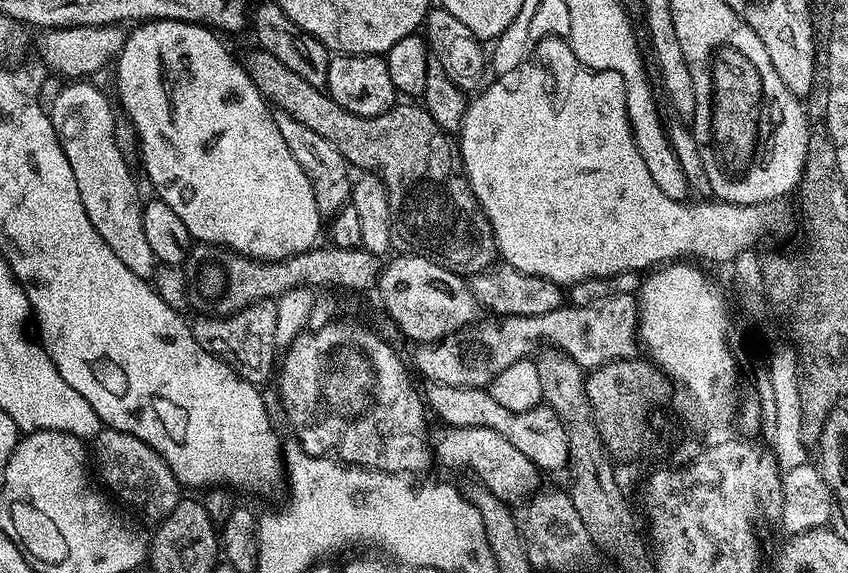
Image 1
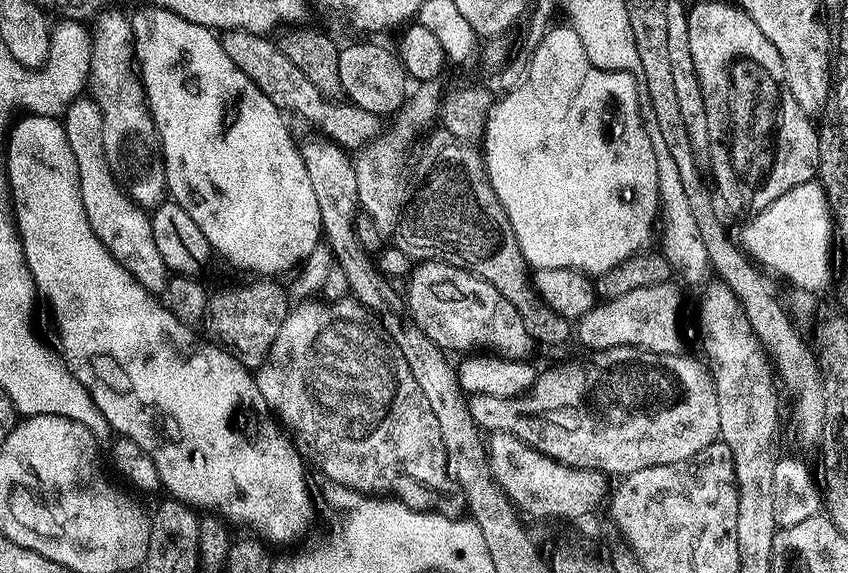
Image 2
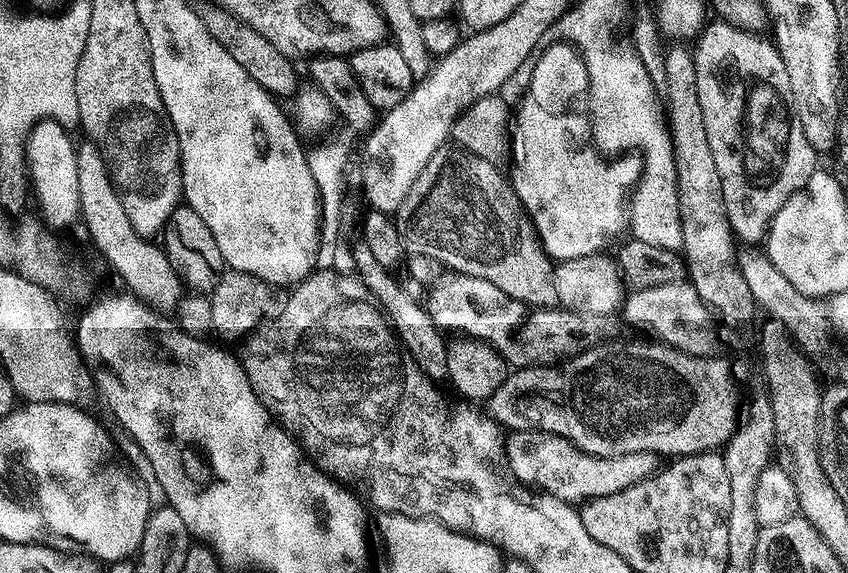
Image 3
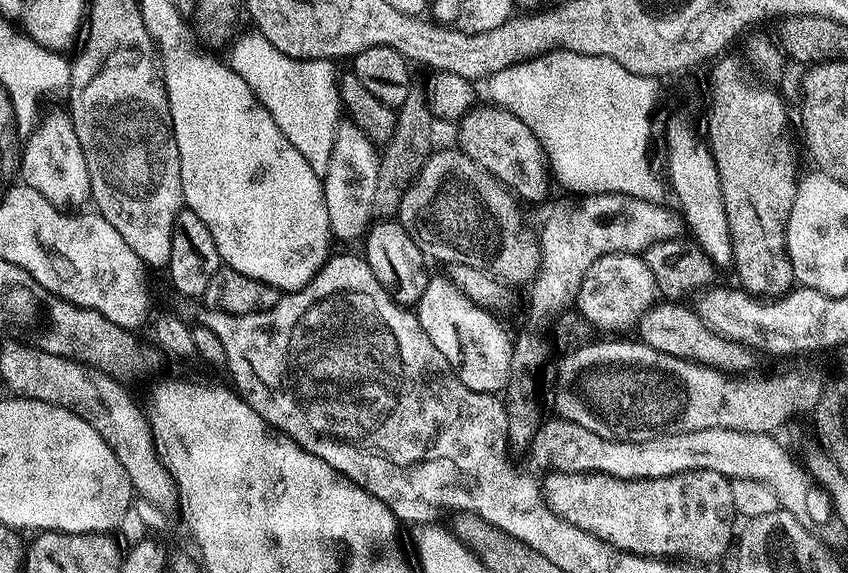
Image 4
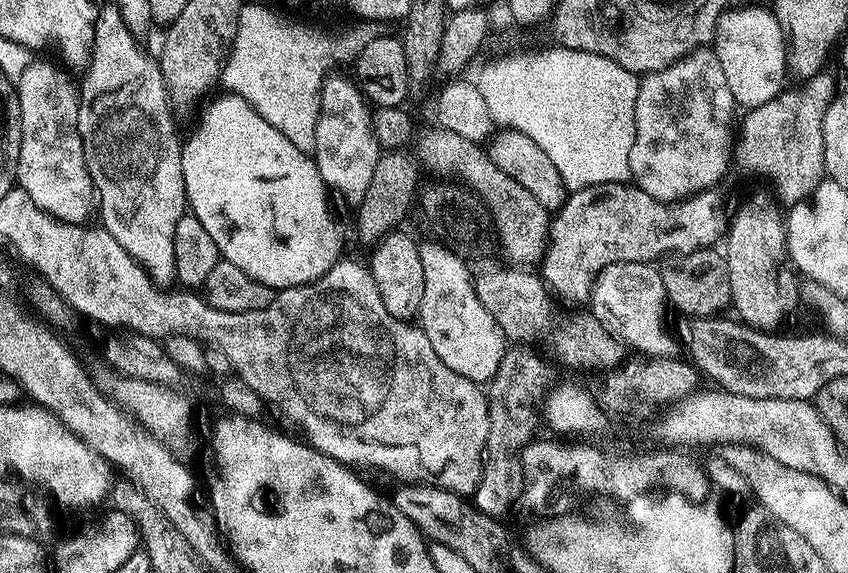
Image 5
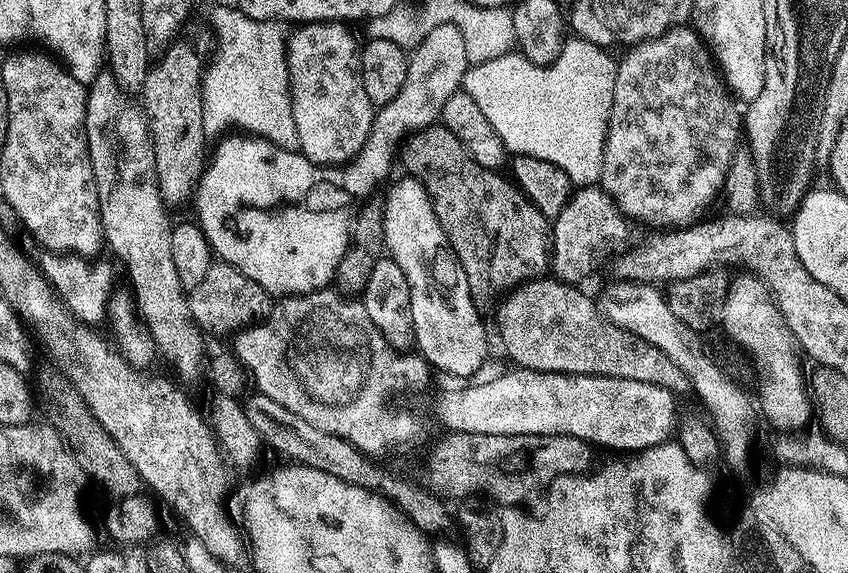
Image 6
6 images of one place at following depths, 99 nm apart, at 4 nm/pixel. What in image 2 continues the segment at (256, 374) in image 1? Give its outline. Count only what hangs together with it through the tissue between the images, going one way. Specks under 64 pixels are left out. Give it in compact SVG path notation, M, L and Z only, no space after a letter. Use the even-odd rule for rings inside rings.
M252 278L249 284L236 284L233 288L224 288L221 292L212 292L207 297L206 323L208 332L217 345L231 350L245 368L255 370L264 363L272 349L278 330L290 311L289 293L272 278Z

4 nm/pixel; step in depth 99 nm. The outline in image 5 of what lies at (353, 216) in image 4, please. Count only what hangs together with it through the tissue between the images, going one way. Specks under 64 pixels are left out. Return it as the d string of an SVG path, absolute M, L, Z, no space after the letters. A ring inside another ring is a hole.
M336 75L325 79L322 85L320 111L316 113L314 159L320 178L329 189L335 195L340 194L351 206L358 206L366 196L382 149L373 132L373 109L369 101L355 79Z

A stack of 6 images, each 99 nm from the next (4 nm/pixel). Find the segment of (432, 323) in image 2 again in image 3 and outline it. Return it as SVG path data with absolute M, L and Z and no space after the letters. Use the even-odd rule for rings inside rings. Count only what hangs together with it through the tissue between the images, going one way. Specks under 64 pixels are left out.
M445 274L436 284L427 289L428 300L426 309L433 323L440 330L450 328L473 340L482 340L489 344L504 360L505 365L517 368L539 368L545 364L559 364L562 360L569 360L572 356L582 354L591 348L598 348L601 344L611 341L620 332L621 321L612 316L599 316L589 312L572 312L568 308L532 308L529 305L510 298L510 294L502 294L494 282L486 282L482 278L462 276L459 274Z

